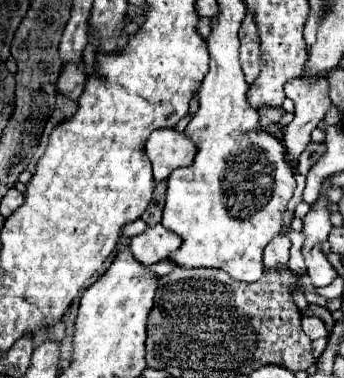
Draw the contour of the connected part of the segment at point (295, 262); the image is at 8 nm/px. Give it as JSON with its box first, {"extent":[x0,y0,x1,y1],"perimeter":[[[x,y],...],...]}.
{"extent":[288,230,307,276],"perimeter":[[[290,230],[290,240],[292,240],[291,257],[288,262],[288,268],[301,276],[307,272],[307,268],[304,262],[304,258],[301,254],[302,242],[304,242],[304,236],[300,232],[292,232]]]}

